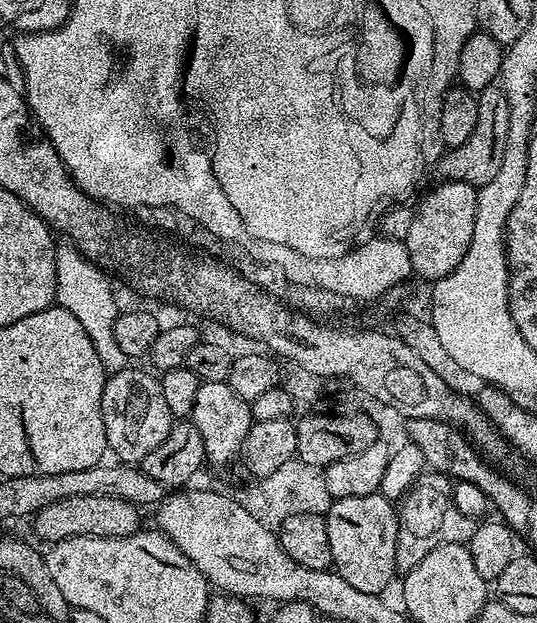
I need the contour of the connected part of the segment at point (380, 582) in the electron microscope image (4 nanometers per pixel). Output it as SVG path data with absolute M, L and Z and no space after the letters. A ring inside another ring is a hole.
M376 492L363 498L334 500L324 515L327 542L331 542L332 567L355 590L372 596L384 593L389 579L395 576L395 550L399 547L399 521L395 504Z

